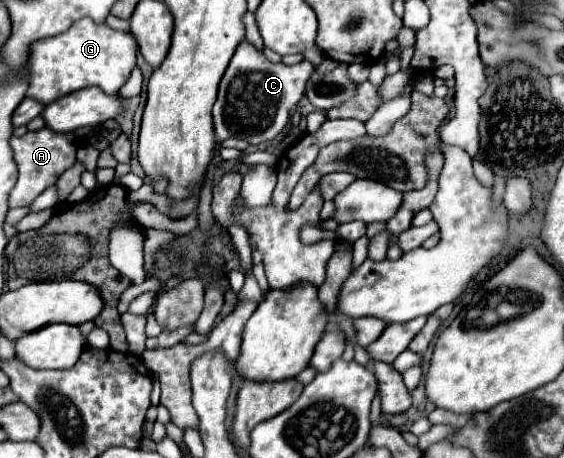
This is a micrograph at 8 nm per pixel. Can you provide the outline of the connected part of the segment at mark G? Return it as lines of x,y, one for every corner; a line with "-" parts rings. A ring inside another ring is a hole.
83,17
73,23
69,31
31,45
27,95
43,105
91,85
99,87
103,93
117,95
135,69
135,57
137,39
133,39
129,31
117,31
105,23
99,25
93,19

